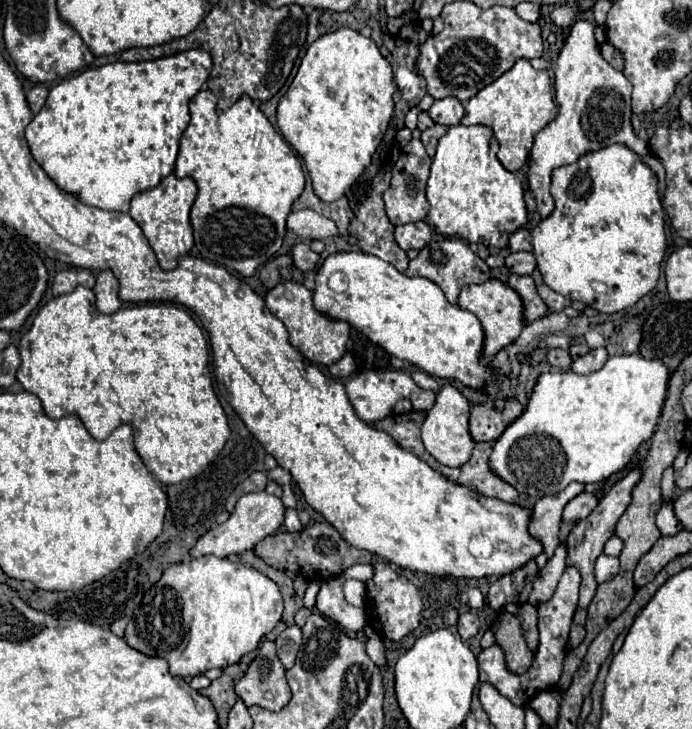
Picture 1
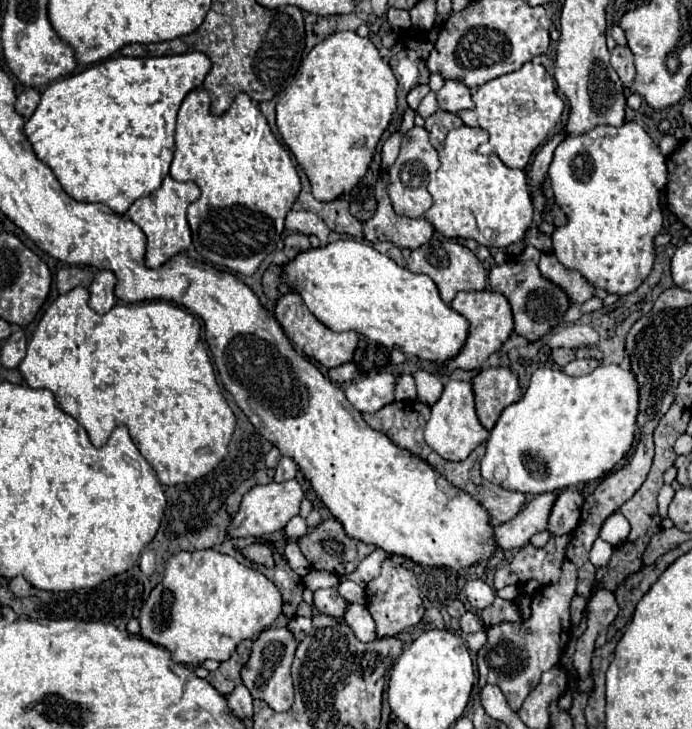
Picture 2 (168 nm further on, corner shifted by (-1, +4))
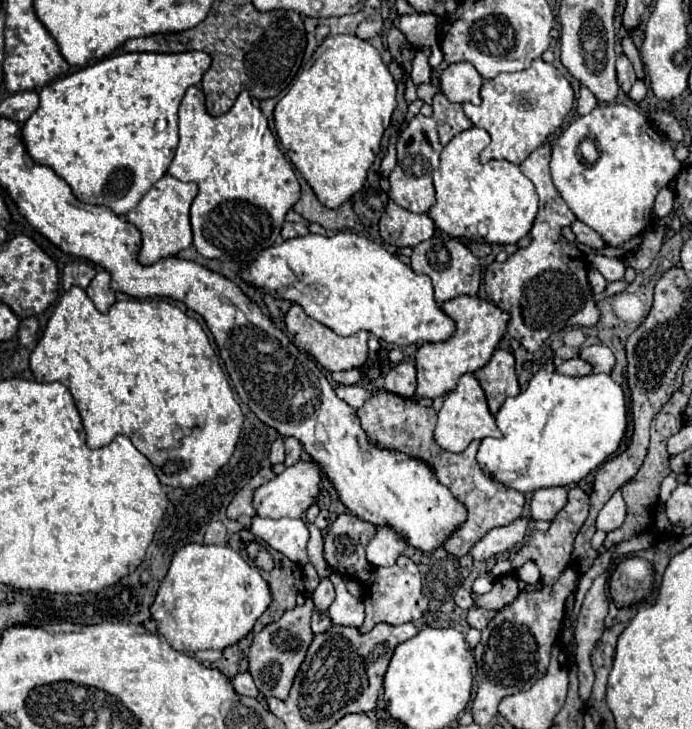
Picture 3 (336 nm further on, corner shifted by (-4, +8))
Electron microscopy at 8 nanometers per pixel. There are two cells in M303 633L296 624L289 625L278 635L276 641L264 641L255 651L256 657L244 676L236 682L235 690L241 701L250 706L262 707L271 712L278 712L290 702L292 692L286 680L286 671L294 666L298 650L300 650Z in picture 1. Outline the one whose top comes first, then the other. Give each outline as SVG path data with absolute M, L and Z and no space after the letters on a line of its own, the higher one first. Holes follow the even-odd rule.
M296 624L289 625L286 630L278 635L275 643L277 654L284 668L290 669L294 666L298 650L300 650L303 633L301 627Z
M275 641L259 644L255 654L244 676L236 682L236 694L247 708L258 706L278 712L292 697L286 680L287 669L278 658Z

